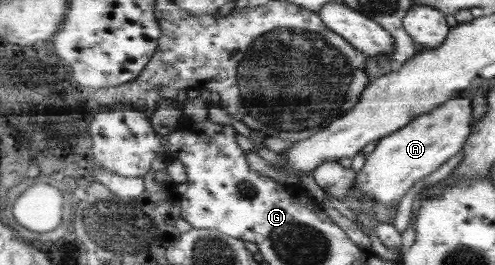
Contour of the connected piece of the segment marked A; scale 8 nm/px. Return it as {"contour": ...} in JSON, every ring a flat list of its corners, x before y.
{"contour":[[460,96,454,98,434,111,418,116,401,131,379,139,374,152,367,156,365,166,356,172,356,182,352,185,360,194,368,194,368,197,376,199,376,203,394,203,394,207,398,208,400,200,408,188,414,186,414,182,428,176,448,158,463,150,466,138,473,132,471,128,472,100]]}

